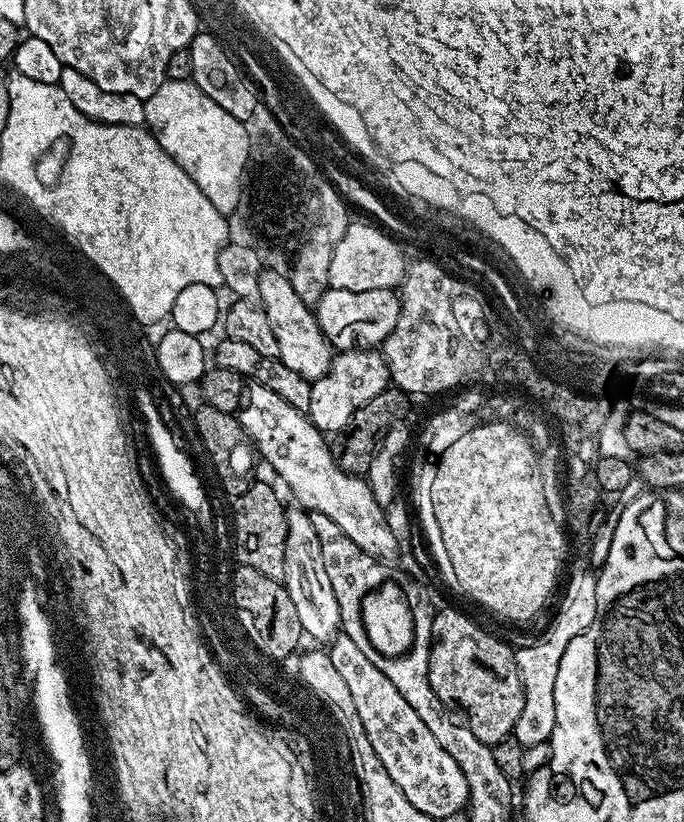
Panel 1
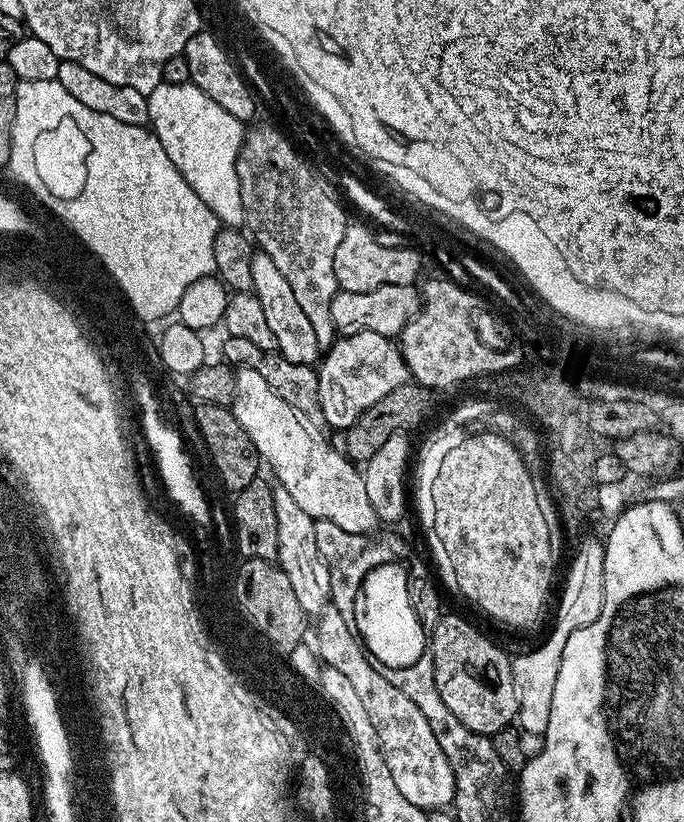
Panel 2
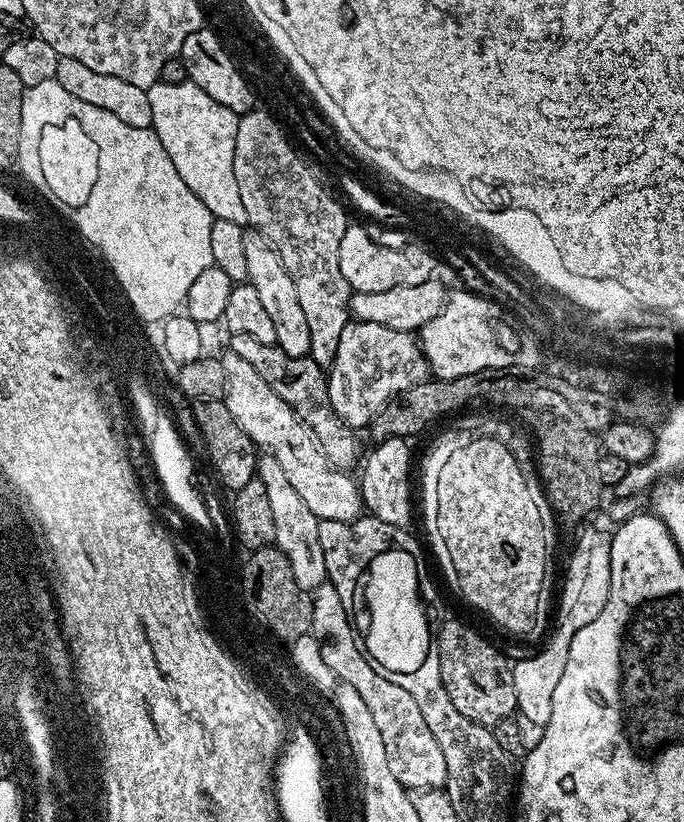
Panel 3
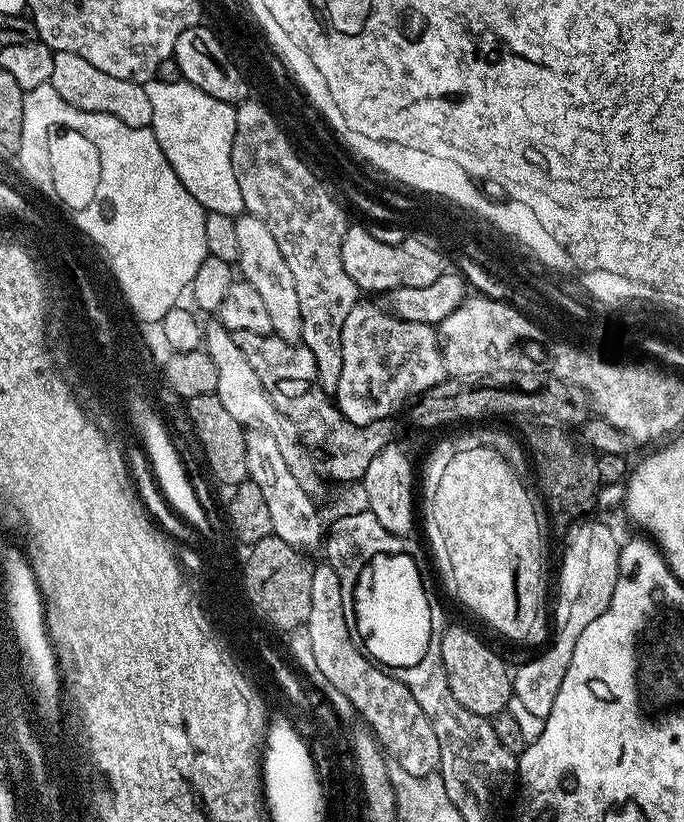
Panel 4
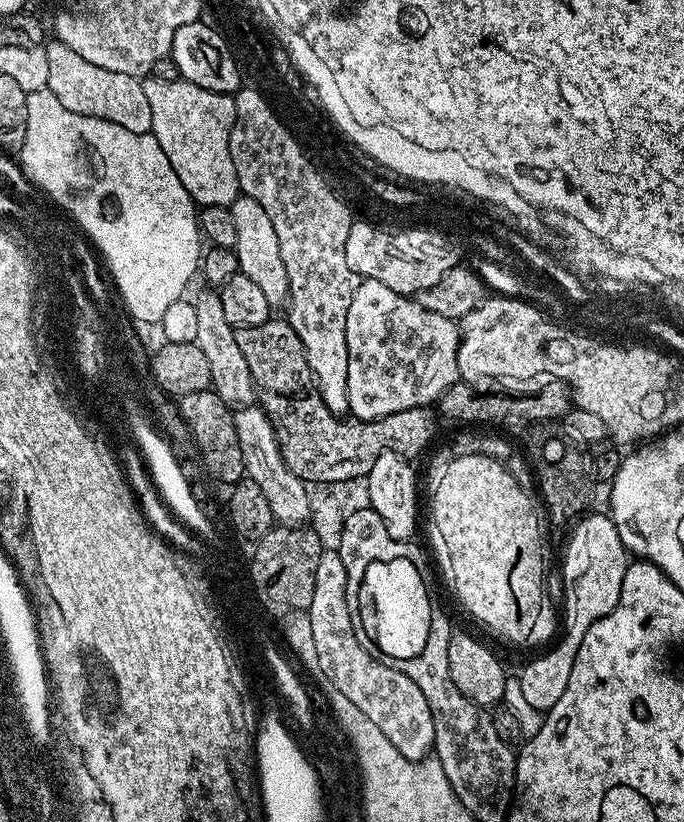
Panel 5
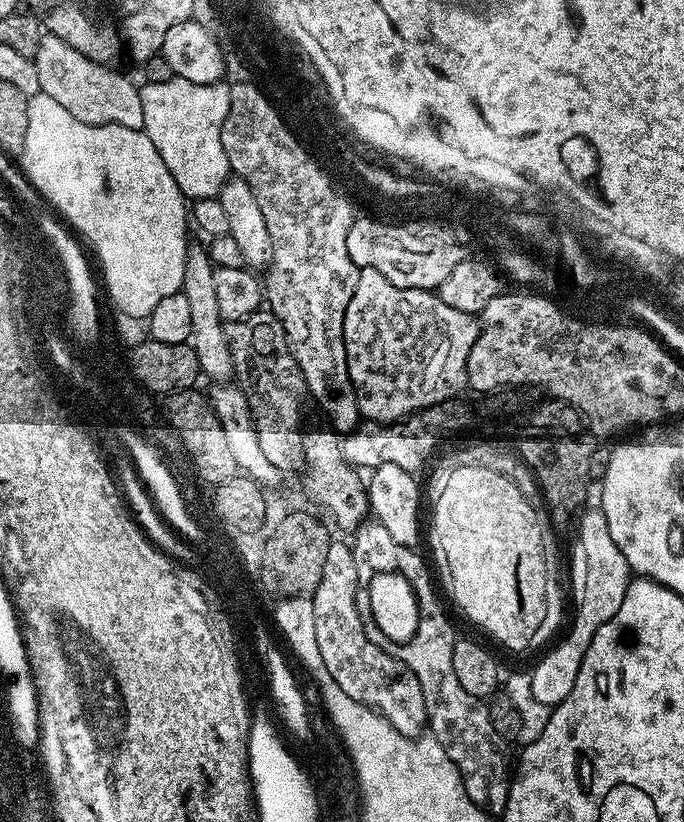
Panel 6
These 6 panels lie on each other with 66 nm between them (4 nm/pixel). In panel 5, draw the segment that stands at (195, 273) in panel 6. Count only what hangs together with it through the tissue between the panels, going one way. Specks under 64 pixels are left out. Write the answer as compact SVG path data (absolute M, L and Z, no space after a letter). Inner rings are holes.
M219 291L200 292L194 296L194 323L198 329L196 345L206 357L210 366L211 389L217 392L230 406L248 406L256 400L256 388L250 378L250 368L236 341L236 329L226 319L222 310L222 298Z

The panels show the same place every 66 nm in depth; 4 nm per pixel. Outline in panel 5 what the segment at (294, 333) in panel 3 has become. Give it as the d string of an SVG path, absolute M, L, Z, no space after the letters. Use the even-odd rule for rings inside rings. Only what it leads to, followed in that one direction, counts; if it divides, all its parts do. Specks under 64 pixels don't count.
M246 195L237 196L230 206L236 234L235 254L239 275L250 278L266 294L269 309L283 309L288 303L288 279L286 278L286 262L282 262L282 246L278 246L278 234L274 230L274 222L270 222L270 214L262 210L254 198Z

